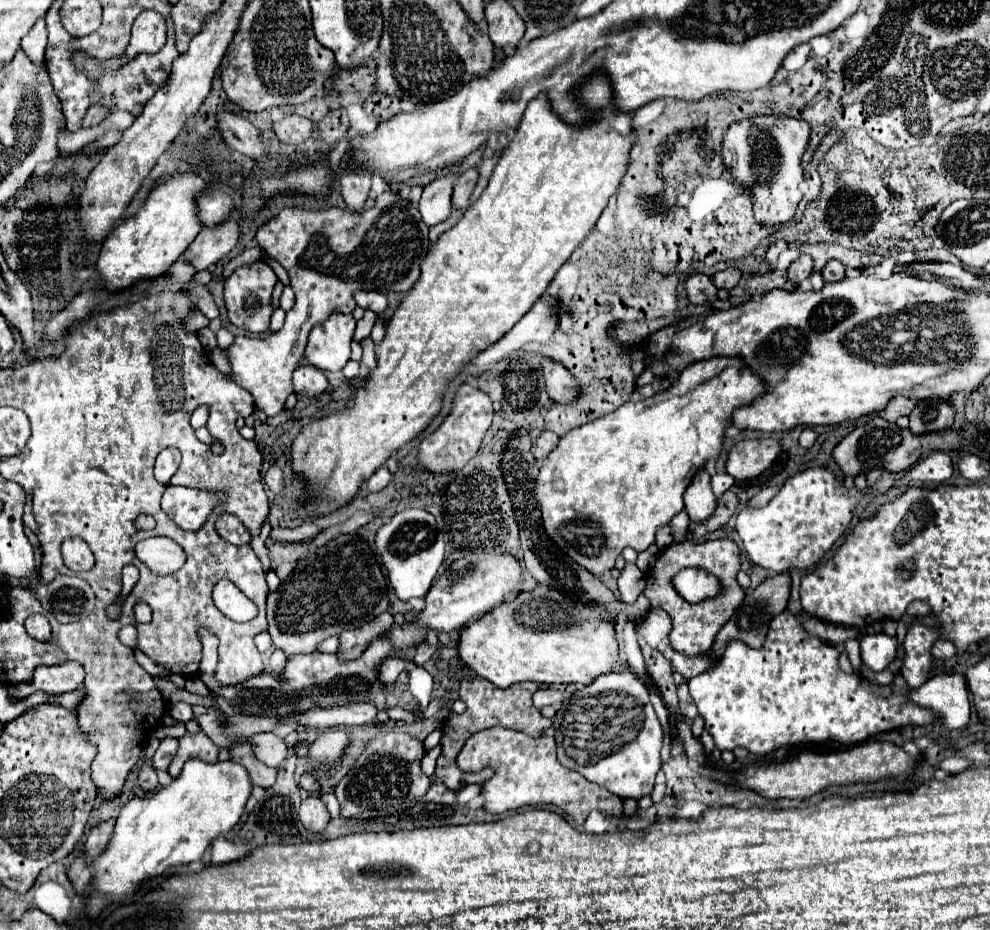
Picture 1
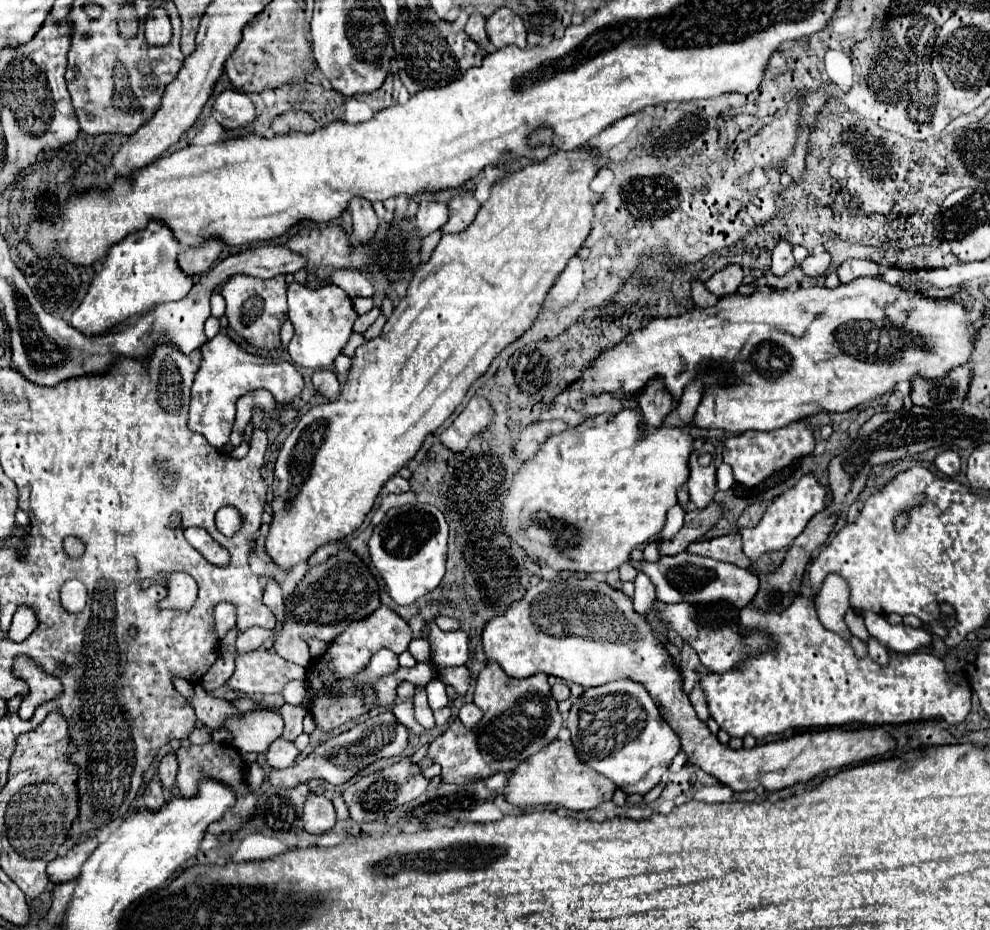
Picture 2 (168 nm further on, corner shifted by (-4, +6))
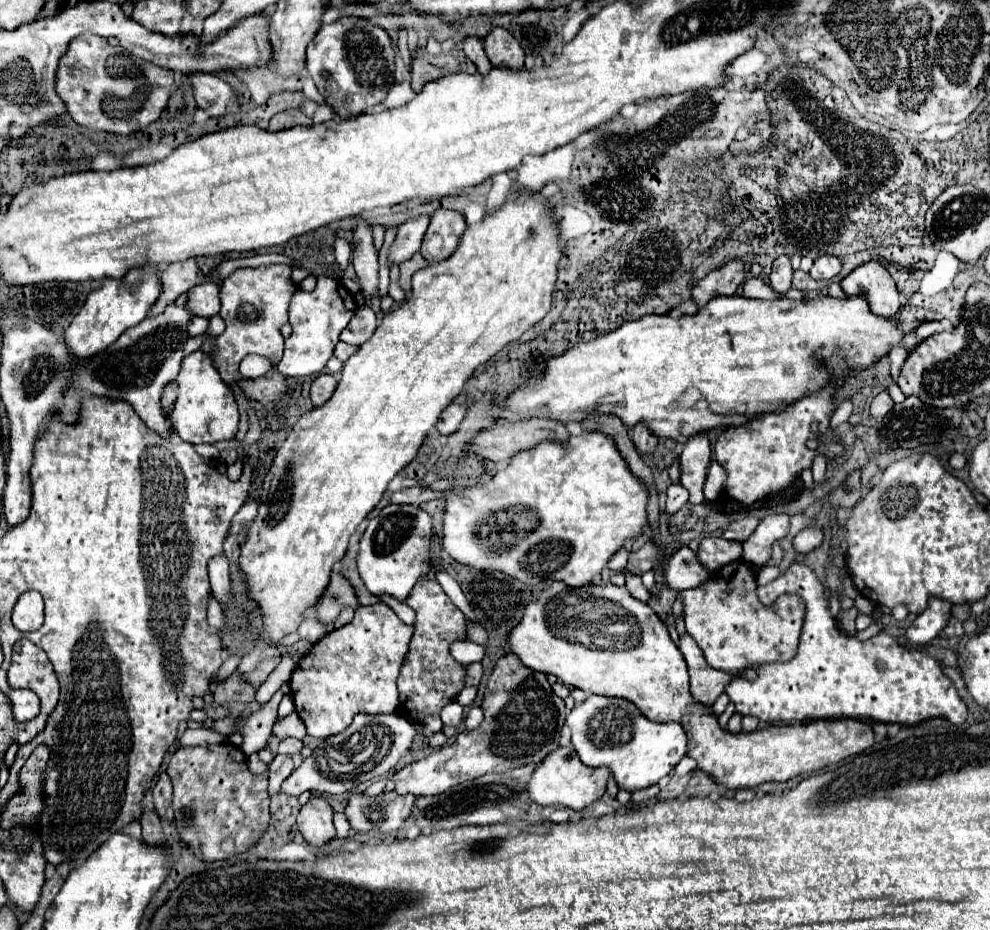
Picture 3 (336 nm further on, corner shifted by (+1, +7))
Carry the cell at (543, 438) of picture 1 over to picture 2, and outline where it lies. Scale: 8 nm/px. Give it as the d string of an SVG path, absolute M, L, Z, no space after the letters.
M552 420L552 422L534 422L526 426L520 434L520 438L514 442L514 454L518 460L528 460L532 458L542 442L554 434L560 434L568 428L566 422L562 420Z

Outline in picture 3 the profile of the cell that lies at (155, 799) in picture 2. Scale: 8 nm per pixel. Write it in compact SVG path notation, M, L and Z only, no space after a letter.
M155 809L143 811L141 815L141 825L143 825L143 839L145 843L163 843L165 841L165 833L163 833L163 825L161 825L161 817L155 813Z

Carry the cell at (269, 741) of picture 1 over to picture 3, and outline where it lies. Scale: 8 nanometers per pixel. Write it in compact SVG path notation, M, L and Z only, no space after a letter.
M277 753L271 761L271 765L269 765L269 787L267 787L269 793L277 793L281 783L285 781L285 777L291 775L293 769L295 769L293 759L289 755L279 755Z

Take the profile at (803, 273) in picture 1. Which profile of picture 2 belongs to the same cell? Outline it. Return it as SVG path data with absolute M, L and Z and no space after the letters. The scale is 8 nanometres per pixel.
M822 252L822 254L810 254L804 262L802 262L802 270L806 276L810 278L818 278L818 276L824 276L826 270L830 266L830 254L828 252Z

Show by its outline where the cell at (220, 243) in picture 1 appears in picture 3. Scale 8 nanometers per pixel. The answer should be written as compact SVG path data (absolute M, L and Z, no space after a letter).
M187 259L183 263L169 263L167 269L161 273L161 283L163 283L163 291L159 301L153 305L151 315L163 313L167 303L173 303L181 293L189 291L199 283L197 259Z

